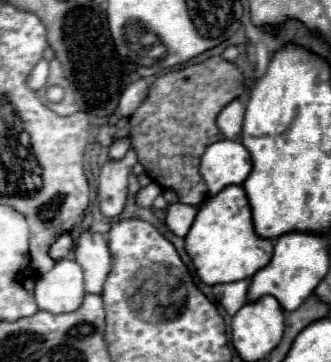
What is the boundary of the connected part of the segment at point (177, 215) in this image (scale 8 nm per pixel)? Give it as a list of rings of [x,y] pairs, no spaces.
[[[170,204],[168,206],[168,216],[166,216],[166,226],[176,234],[176,236],[186,236],[194,218],[198,214],[198,208],[196,206],[190,206],[190,204]]]

